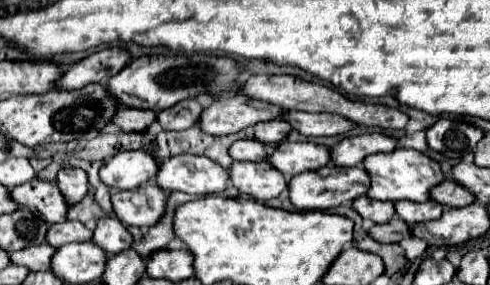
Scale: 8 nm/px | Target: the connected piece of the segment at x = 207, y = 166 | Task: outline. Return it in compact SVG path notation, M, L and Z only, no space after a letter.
M181 154L165 160L157 172L157 184L163 190L179 190L187 194L217 194L229 182L229 172L209 158L197 154Z

